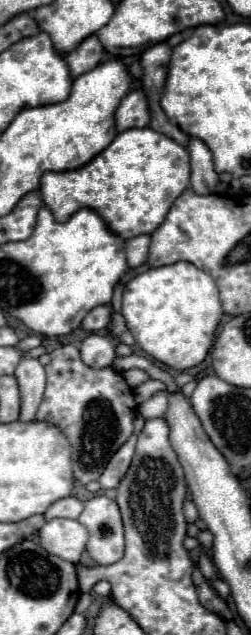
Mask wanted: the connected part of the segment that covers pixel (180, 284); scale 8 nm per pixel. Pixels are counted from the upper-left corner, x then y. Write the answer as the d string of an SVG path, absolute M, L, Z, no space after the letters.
M175 262L149 268L127 282L121 314L137 346L173 370L187 370L201 364L215 338L223 310L215 280L189 262Z

